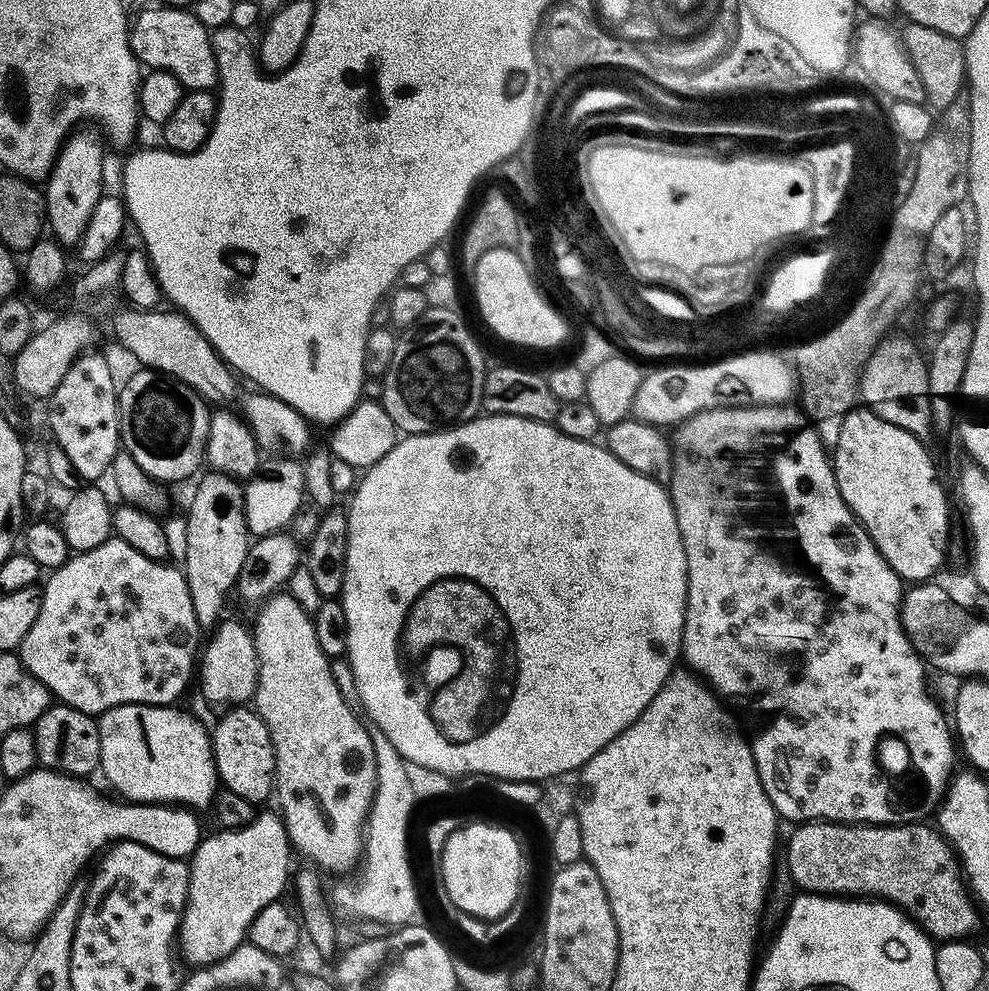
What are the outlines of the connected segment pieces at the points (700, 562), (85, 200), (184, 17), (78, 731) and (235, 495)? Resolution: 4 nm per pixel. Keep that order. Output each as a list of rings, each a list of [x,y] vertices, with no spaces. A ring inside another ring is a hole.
[[[787,403],[749,404],[746,408],[711,408],[705,412],[694,414],[690,419],[685,420],[683,424],[675,429],[676,437],[674,435],[671,437],[670,443],[673,454],[672,479],[667,481],[666,487],[669,496],[672,497],[674,514],[678,518],[678,530],[682,534],[682,546],[686,550],[686,570],[688,571],[684,633],[680,643],[682,660],[721,700],[731,705],[743,717],[746,724],[746,719],[748,719],[749,725],[747,724],[747,727],[750,729],[754,766],[758,766],[758,778],[762,782],[762,790],[766,794],[766,798],[770,798],[770,802],[774,806],[779,819],[793,822],[832,821],[840,824],[915,824],[931,817],[939,809],[944,793],[948,790],[949,783],[954,775],[954,769],[957,767],[957,765],[955,766],[956,756],[958,760],[958,744],[954,739],[954,728],[946,712],[943,712],[936,705],[935,698],[928,693],[928,680],[924,677],[926,665],[914,650],[914,646],[900,621],[900,604],[904,600],[906,591],[900,575],[886,562],[886,558],[882,558],[882,554],[874,546],[870,534],[866,534],[866,530],[858,522],[858,518],[852,513],[850,506],[846,506],[846,502],[838,490],[838,482],[832,469],[829,449],[821,442],[820,436],[816,433],[815,428],[812,427],[807,415],[799,407],[796,407],[797,409],[792,407],[791,403]]]
[[[76,130],[69,135],[68,139],[60,146],[60,153],[56,155],[56,160],[52,164],[52,170],[46,177],[46,183],[42,191],[47,212],[46,224],[52,232],[51,235],[61,246],[79,245],[82,234],[90,222],[90,214],[94,214],[94,206],[98,206],[104,184],[104,144],[101,133],[96,130],[93,132],[80,132]]]
[[[144,8],[130,24],[132,52],[145,69],[169,72],[185,89],[206,92],[217,87],[220,75],[209,29],[198,22],[195,11],[184,8]]]
[[[53,703],[36,719],[32,737],[36,743],[36,758],[43,767],[67,776],[88,778],[100,766],[102,738],[97,717],[69,704]]]
[[[206,472],[195,481],[196,493],[192,496],[192,505],[186,511],[187,553],[182,571],[194,605],[195,620],[203,631],[208,632],[216,628],[220,620],[220,610],[228,591],[232,592],[237,587],[239,572],[246,562],[250,533],[248,520],[244,516],[241,481],[224,472]]]

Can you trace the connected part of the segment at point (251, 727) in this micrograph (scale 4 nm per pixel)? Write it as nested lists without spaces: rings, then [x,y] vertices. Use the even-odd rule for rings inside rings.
[[[248,706],[233,707],[220,717],[216,729],[213,727],[210,732],[219,783],[251,804],[259,805],[260,800],[273,795],[276,779],[276,751],[270,730],[260,715]]]

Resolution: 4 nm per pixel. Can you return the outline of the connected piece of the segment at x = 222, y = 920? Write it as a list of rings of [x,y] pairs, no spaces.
[[[259,811],[246,827],[205,835],[188,865],[187,902],[177,947],[191,967],[207,967],[233,952],[246,939],[250,922],[262,907],[275,903],[290,878],[288,831],[277,811]]]

